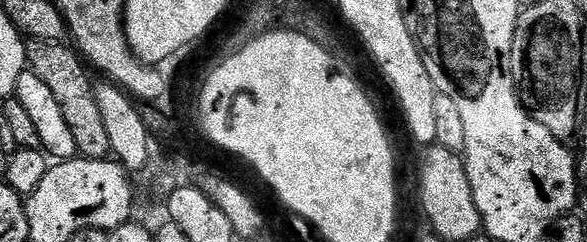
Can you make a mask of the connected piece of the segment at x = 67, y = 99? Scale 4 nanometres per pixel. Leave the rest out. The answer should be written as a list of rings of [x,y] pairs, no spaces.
[[[30,41],[27,46],[27,66],[28,69],[35,72],[35,76],[39,76],[39,80],[43,80],[43,84],[47,84],[47,88],[51,88],[55,100],[59,100],[59,108],[63,108],[63,120],[67,120],[67,128],[71,128],[71,137],[75,140],[75,148],[78,155],[83,158],[109,158],[111,154],[111,139],[107,136],[107,128],[103,124],[103,112],[99,112],[99,104],[97,103],[97,86],[91,73],[90,67],[83,61],[81,54],[76,49],[70,48],[68,45],[60,42],[38,42]]]

